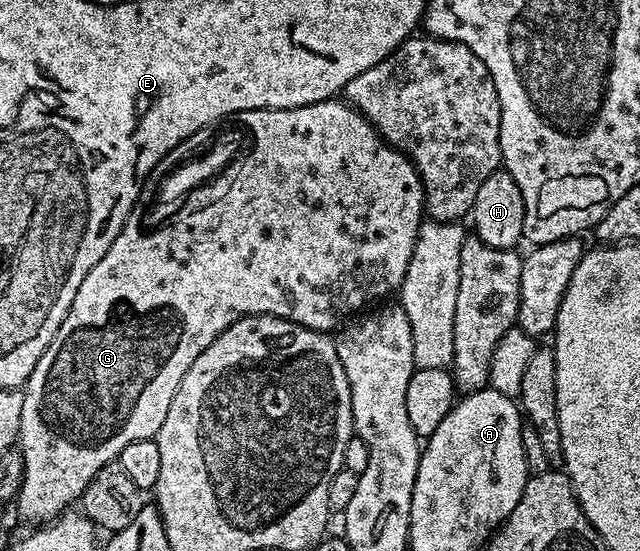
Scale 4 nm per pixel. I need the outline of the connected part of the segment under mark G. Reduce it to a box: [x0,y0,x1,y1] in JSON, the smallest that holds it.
[16,99,424,526]

